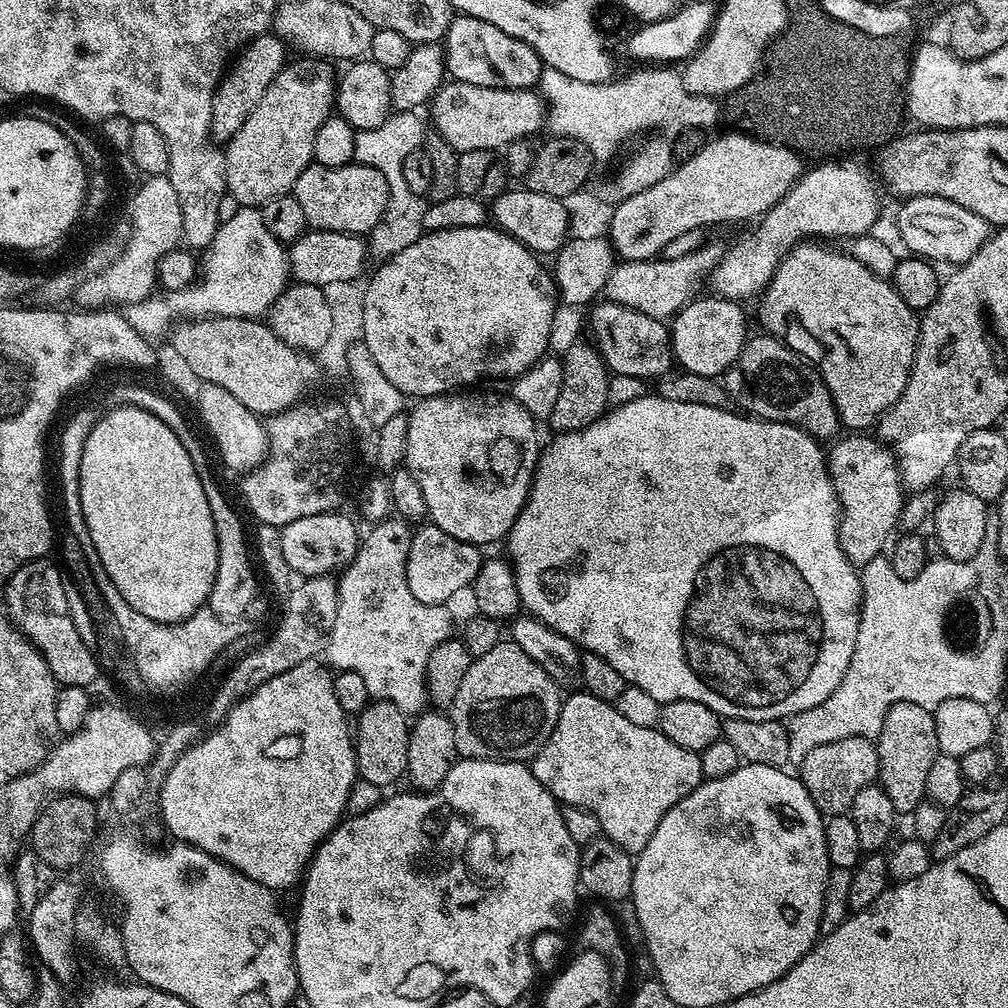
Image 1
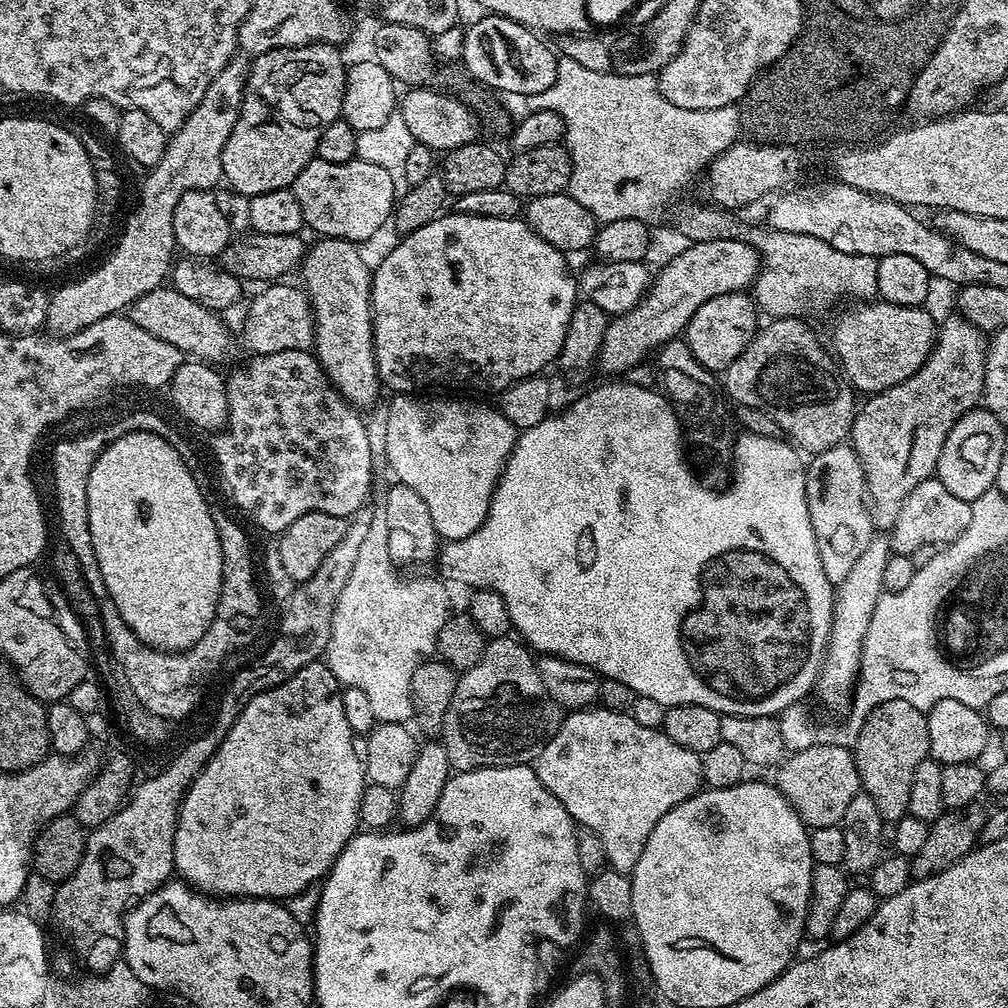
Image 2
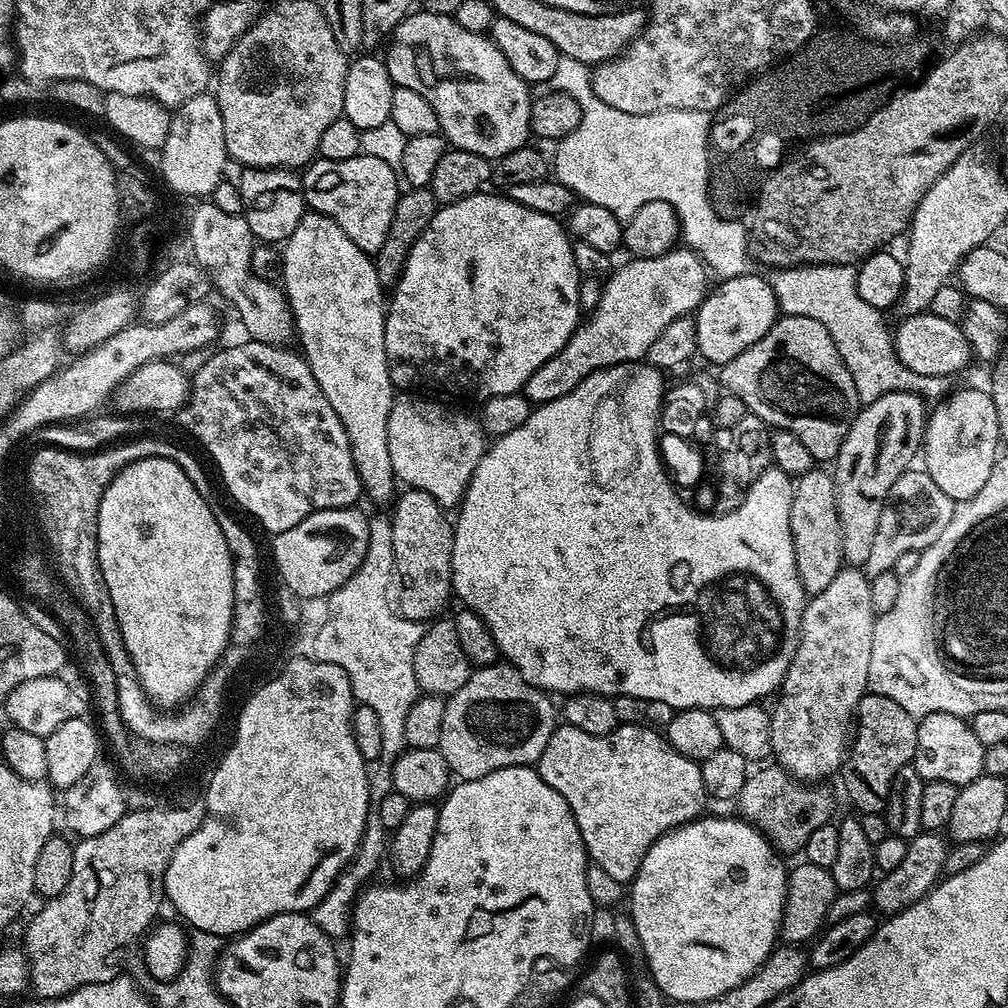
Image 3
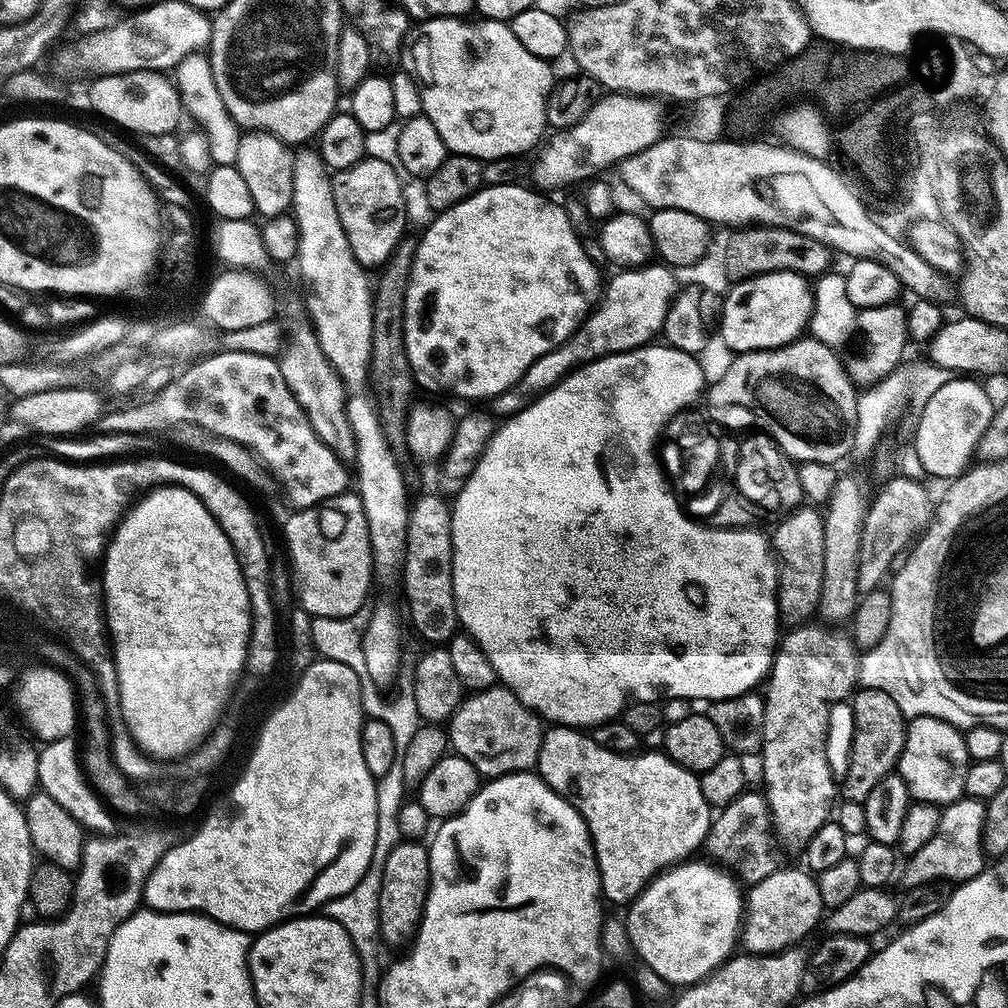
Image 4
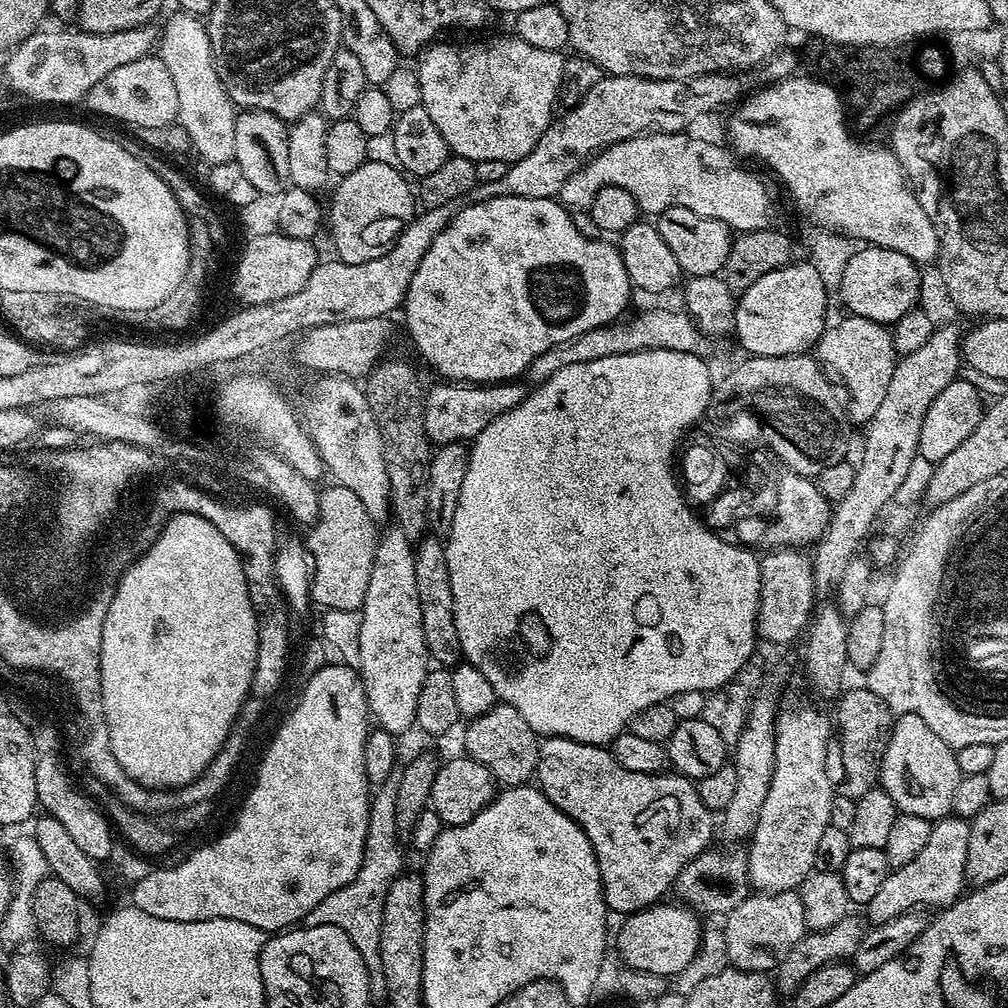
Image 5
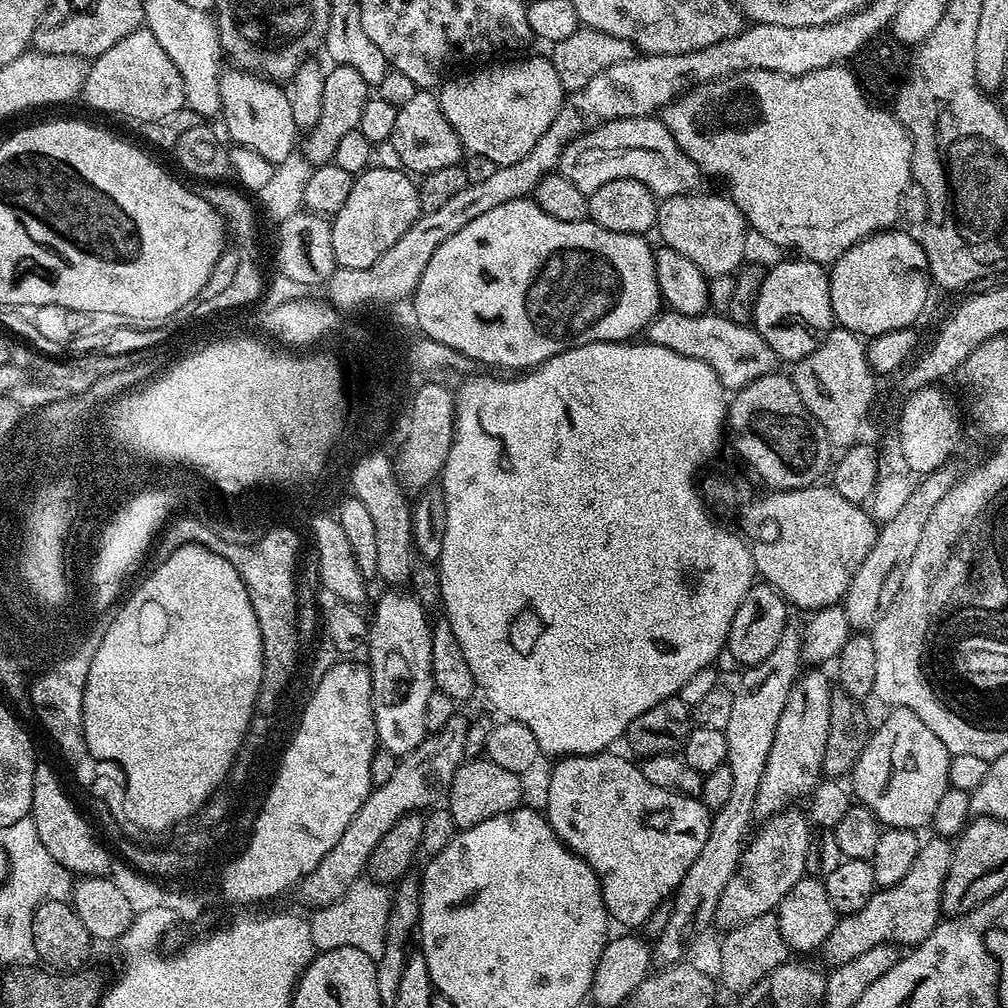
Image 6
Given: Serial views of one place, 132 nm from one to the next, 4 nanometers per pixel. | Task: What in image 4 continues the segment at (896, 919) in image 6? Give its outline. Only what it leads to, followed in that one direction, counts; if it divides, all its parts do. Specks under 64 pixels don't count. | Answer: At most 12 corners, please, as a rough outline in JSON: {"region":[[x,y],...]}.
{"region":[[961,798],[902,880],[963,882],[986,867],[985,801]]}

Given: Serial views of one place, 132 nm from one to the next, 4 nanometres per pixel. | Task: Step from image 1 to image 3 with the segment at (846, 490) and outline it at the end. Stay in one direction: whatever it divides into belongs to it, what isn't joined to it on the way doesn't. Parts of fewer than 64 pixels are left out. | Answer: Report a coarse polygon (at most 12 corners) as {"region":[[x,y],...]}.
{"region":[[795,477],[794,562],[814,597],[842,569],[836,482]]}

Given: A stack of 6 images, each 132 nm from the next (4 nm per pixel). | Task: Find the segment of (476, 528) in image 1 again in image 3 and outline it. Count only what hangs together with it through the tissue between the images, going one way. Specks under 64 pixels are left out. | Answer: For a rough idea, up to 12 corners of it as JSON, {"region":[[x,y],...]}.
{"region":[[400,394],[388,419],[401,485],[459,505],[486,451],[475,415]]}

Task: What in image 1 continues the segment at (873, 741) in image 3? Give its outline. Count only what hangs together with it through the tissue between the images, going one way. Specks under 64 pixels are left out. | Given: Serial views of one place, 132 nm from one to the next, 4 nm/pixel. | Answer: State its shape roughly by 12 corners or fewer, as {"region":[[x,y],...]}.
{"region":[[890,706],[874,737],[878,783],[898,814],[926,798],[941,755],[935,715]]}

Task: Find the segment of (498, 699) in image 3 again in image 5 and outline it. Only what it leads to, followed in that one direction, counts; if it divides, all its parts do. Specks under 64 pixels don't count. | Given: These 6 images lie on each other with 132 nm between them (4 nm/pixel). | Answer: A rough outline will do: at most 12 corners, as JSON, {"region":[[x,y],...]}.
{"region":[[514,706],[467,721],[463,751],[501,785],[535,777],[542,740]]}

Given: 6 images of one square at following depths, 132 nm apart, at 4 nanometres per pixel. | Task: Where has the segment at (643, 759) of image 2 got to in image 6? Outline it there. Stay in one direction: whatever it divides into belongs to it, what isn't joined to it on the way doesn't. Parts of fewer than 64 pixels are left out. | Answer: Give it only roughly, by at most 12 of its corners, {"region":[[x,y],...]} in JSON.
{"region":[[557,759],[548,824],[639,929],[706,846],[695,796]]}

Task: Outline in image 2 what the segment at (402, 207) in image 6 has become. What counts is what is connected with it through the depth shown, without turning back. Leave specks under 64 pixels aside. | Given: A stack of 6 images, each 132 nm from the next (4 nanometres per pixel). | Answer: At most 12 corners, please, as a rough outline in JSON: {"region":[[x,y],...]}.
{"region":[[314,158],[296,175],[305,225],[368,240],[398,203],[393,173]]}

